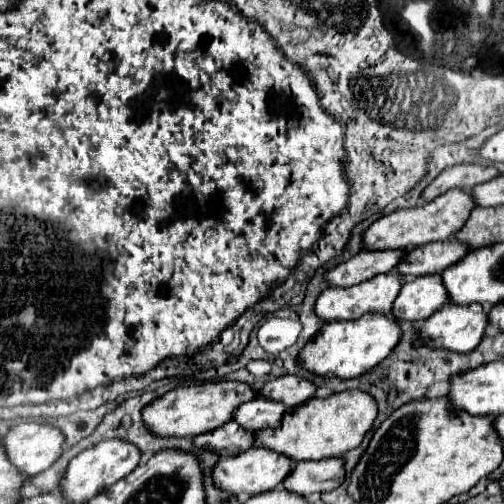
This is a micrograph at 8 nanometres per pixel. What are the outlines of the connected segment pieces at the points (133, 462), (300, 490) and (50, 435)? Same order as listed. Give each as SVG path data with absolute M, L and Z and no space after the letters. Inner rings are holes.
M105 439L105 441L85 449L83 453L79 453L77 457L71 459L71 463L65 471L65 477L61 479L59 491L69 501L87 503L95 495L99 495L101 491L105 491L107 487L117 483L119 479L127 477L139 465L139 459L141 459L141 451L139 451L137 445L133 445L129 441L123 441L123 439Z
M327 457L319 461L299 461L283 485L297 495L313 495L337 489L345 481L343 457Z
M21 423L3 439L9 461L29 477L49 469L65 451L65 435L45 423Z

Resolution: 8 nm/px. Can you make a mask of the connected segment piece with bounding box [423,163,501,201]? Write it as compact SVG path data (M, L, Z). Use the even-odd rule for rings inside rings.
M473 163L449 167L435 179L435 183L431 183L423 191L423 201L433 201L435 197L439 197L445 191L455 189L455 187L459 187L463 191L471 191L475 185L485 183L497 175L501 175L501 173L495 167L483 167L483 165L473 165Z

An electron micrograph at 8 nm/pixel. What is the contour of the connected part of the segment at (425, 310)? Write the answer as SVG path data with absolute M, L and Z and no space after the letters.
M441 275L415 277L413 281L403 283L401 293L397 295L391 313L397 319L421 321L433 315L439 307L447 303L447 289L443 287Z

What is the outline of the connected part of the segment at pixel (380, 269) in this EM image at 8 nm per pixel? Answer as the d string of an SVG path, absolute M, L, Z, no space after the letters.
M361 251L359 255L351 257L349 261L331 269L325 277L329 285L335 287L351 287L363 283L379 273L387 273L395 269L395 263L403 259L407 251Z

